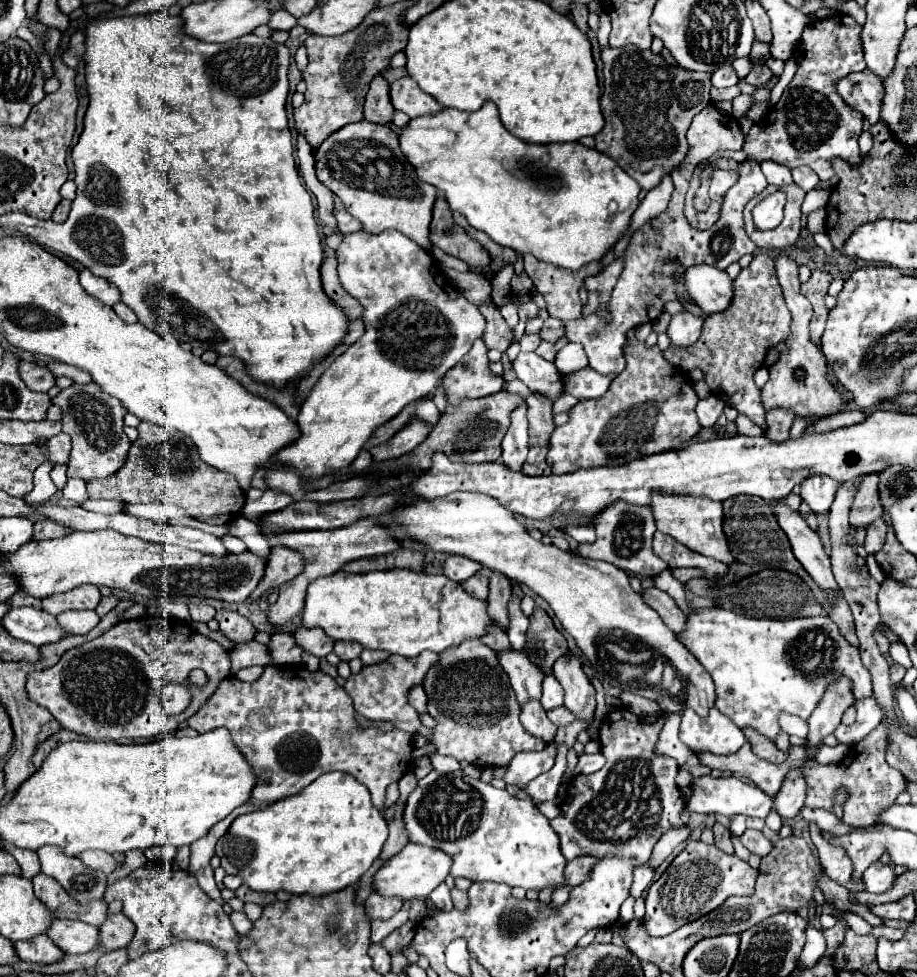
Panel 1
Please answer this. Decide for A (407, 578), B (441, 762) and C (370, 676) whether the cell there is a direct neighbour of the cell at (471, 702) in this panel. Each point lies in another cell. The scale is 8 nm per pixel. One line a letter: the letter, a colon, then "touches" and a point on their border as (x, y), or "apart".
A: touches (457, 645)
B: touches (450, 757)
C: touches (429, 669)

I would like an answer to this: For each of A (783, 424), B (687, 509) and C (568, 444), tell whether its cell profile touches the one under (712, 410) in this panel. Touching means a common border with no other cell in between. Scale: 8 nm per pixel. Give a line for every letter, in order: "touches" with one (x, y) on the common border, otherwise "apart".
A: apart
B: apart
C: touches (697, 417)

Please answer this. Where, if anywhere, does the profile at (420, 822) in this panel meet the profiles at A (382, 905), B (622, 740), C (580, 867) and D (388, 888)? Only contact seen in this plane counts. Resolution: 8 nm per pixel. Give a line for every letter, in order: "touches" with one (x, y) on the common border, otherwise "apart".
A: apart
B: touches (558, 840)
C: touches (563, 872)
D: touches (435, 848)

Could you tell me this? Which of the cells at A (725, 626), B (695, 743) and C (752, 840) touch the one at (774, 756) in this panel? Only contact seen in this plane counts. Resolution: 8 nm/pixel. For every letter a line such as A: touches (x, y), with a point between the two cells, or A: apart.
A: touches (759, 733)
B: touches (745, 735)
C: apart

